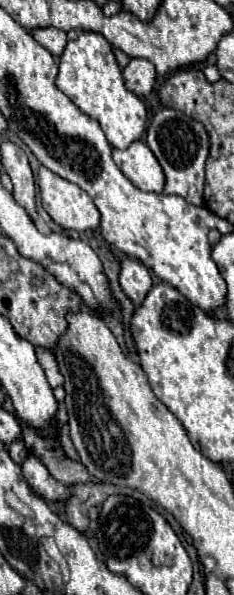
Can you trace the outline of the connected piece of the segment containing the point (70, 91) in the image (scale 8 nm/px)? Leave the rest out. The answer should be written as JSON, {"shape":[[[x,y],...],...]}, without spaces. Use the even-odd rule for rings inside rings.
{"shape":[[[78,32],[60,56],[60,74],[56,86],[90,118],[98,120],[108,142],[114,148],[128,148],[146,130],[146,106],[144,102],[126,88],[122,70],[116,62],[114,48],[98,32]]]}

